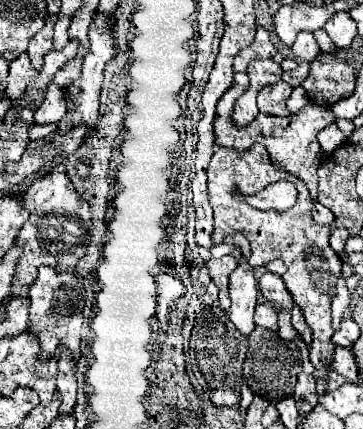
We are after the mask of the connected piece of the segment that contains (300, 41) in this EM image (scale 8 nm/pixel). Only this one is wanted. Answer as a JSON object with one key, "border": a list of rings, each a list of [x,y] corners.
{"border":[[[300,32],[296,36],[292,52],[294,52],[296,60],[300,60],[300,62],[312,62],[320,54],[320,48],[318,48],[312,32]]]}

